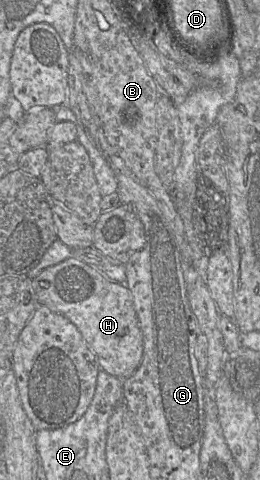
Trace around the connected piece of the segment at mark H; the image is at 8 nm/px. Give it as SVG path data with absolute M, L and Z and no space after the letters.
M69 258L43 270L33 281L39 305L74 324L96 356L99 367L121 380L132 376L143 355L143 339L132 294L125 283L107 279L90 265Z

